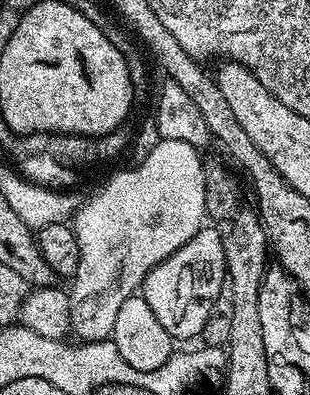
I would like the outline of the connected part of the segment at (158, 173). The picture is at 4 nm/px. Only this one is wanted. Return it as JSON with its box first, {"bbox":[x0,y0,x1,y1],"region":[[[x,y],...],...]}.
{"bbox":[68,139,205,342],"region":[[[161,139],[149,149],[149,154],[138,163],[134,169],[121,169],[114,177],[109,177],[105,181],[102,189],[97,189],[90,195],[89,201],[82,200],[76,213],[71,218],[73,226],[73,234],[79,243],[79,267],[71,278],[71,284],[68,286],[69,295],[69,329],[74,333],[78,342],[87,341],[103,341],[112,338],[113,328],[115,327],[115,315],[119,311],[119,307],[123,307],[123,303],[127,303],[127,299],[134,296],[145,283],[145,277],[149,271],[159,263],[163,263],[163,259],[167,259],[172,253],[177,251],[179,247],[183,247],[183,243],[187,243],[199,230],[203,227],[205,216],[205,167],[203,157],[200,157],[198,150],[193,147],[183,148],[179,139]]]}

